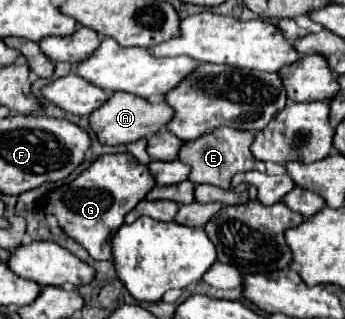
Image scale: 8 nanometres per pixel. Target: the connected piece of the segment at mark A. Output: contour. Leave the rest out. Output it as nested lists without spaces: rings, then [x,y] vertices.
[[[114,91],[106,99],[106,103],[102,103],[98,109],[90,113],[88,119],[90,119],[90,127],[94,129],[102,145],[126,145],[142,137],[150,137],[160,127],[164,127],[172,119],[172,109],[166,103],[148,103],[146,99],[136,97],[132,93]]]

